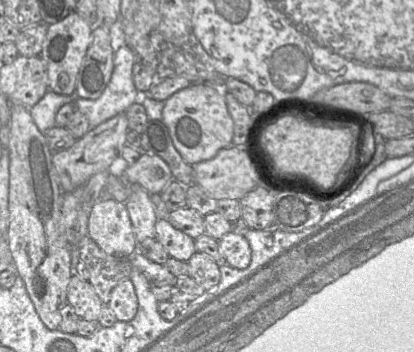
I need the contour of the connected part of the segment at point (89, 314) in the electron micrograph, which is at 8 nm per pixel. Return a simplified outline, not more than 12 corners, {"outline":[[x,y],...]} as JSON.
{"outline":[[70,278],[67,303],[80,319],[97,321],[103,307],[92,285]]}

